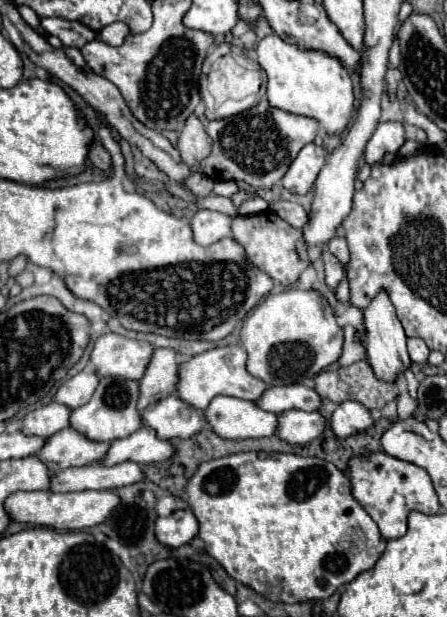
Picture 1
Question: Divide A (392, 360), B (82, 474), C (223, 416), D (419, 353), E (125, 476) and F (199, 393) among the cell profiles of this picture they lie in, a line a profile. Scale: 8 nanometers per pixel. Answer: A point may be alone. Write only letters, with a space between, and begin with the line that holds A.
A
B E
C
D
F

